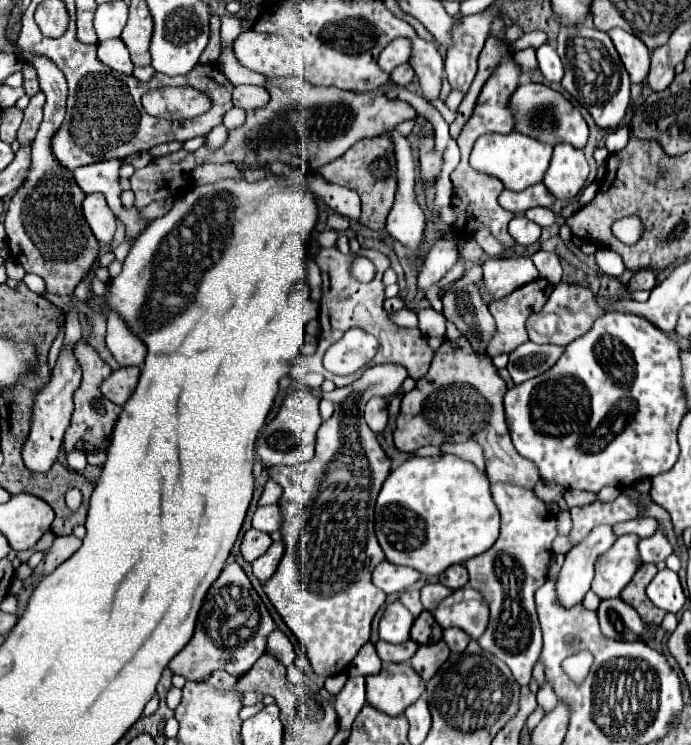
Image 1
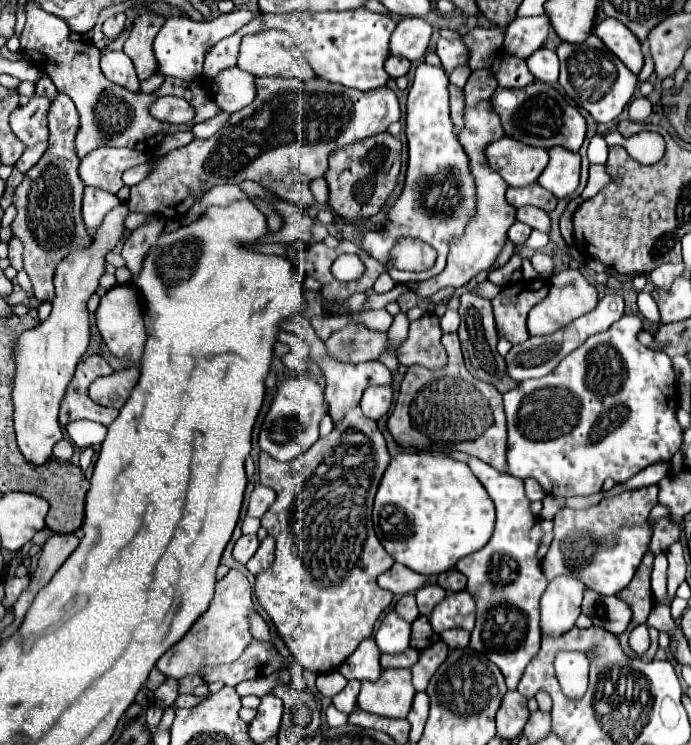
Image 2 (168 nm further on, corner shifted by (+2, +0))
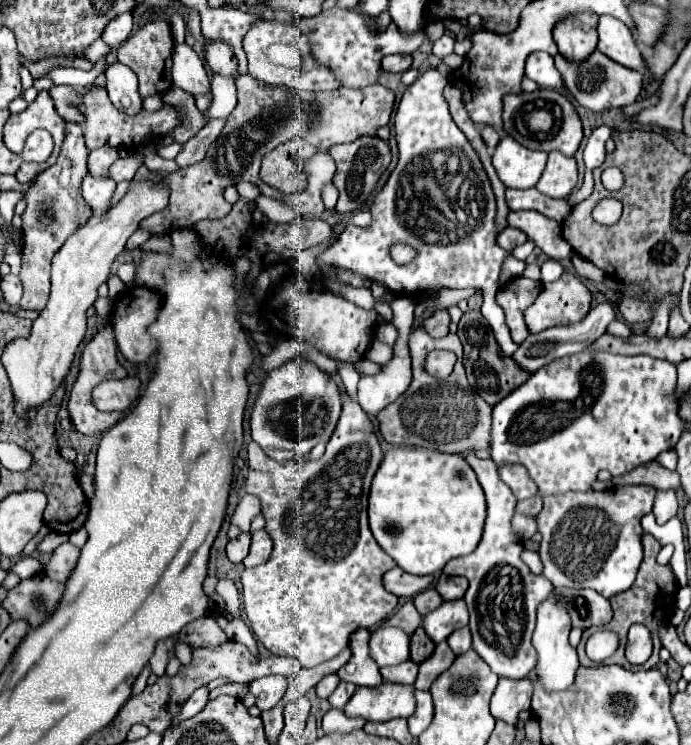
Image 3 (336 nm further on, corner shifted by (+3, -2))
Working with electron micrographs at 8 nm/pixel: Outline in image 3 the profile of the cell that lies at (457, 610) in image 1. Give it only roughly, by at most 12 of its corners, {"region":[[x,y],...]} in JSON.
{"region":[[463,598],[443,602],[423,618],[435,644],[469,624]]}

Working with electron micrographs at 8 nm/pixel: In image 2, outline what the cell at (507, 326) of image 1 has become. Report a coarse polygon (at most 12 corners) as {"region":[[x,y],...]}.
{"region":[[542,278],[504,286],[492,300],[498,334],[530,336],[526,316],[546,294]]}

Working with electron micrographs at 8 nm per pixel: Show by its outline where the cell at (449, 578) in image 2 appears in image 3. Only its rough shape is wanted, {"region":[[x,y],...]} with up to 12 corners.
{"region":[[441,574],[435,588],[443,600],[463,598],[467,580]]}

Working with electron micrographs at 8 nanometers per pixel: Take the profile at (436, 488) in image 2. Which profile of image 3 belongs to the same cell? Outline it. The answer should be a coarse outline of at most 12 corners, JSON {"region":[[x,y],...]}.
{"region":[[391,448],[369,494],[409,574],[471,554],[487,518],[459,454]]}

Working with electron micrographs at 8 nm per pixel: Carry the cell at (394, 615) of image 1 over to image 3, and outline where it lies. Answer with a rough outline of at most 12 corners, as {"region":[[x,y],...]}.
{"region":[[379,626],[369,648],[379,666],[409,660],[409,636]]}

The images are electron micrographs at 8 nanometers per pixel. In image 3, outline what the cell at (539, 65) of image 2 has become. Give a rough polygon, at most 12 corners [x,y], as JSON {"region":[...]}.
{"region":[[547,52],[527,58],[525,74],[543,88],[561,88],[561,74]]}

